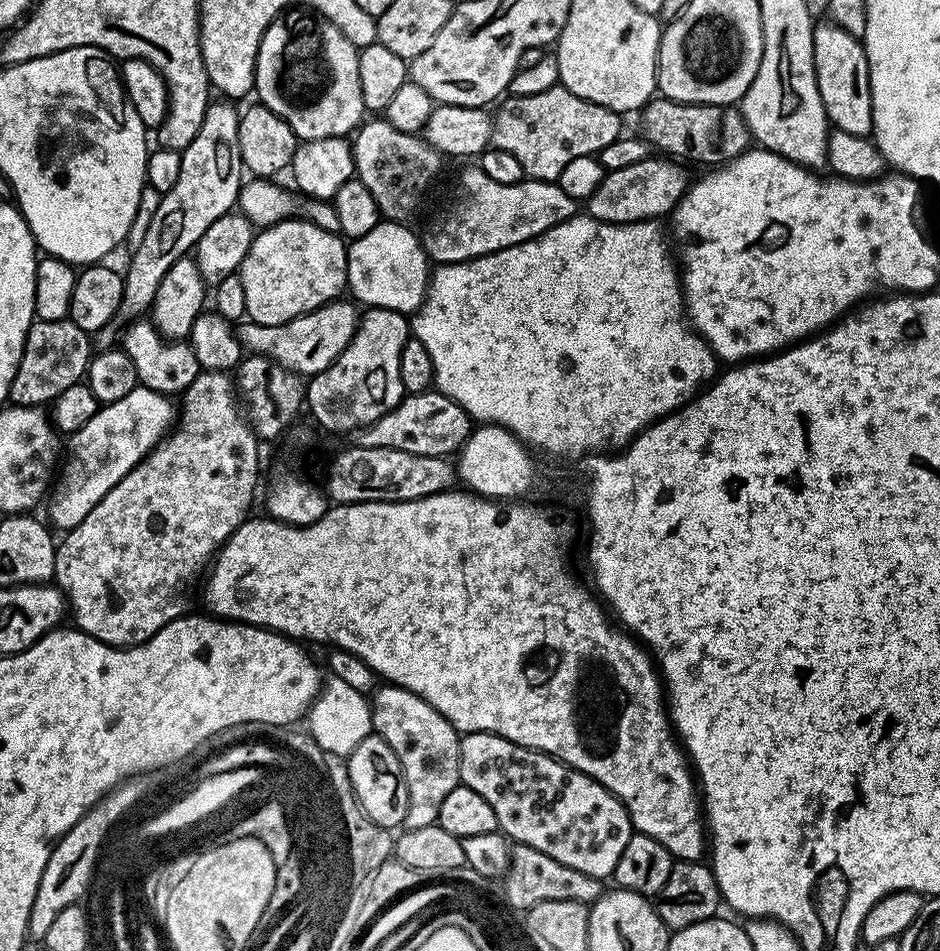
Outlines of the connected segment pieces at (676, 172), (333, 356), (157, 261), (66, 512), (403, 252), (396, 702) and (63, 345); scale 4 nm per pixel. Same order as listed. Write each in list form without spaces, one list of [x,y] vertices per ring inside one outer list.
[[[652,154],[647,160],[622,166],[622,170],[605,171],[600,184],[587,198],[587,215],[599,220],[601,224],[637,224],[643,220],[659,221],[660,216],[667,217],[684,197],[690,183],[690,176],[679,166],[675,159]]]
[[[337,298],[312,312],[302,313],[301,316],[294,317],[292,321],[282,325],[241,323],[238,335],[241,345],[249,353],[268,356],[283,368],[297,372],[299,376],[311,378],[329,368],[340,357],[342,350],[350,346],[356,328],[360,324],[361,315],[361,309],[351,299]]]
[[[209,103],[202,130],[198,130],[194,142],[180,153],[178,182],[161,195],[158,210],[154,210],[154,218],[150,218],[146,238],[135,245],[133,252],[136,253],[128,264],[128,272],[123,273],[124,297],[119,315],[125,316],[125,321],[135,321],[151,309],[154,294],[158,294],[158,285],[162,278],[166,278],[166,270],[195,249],[202,234],[210,230],[215,220],[237,207],[242,187],[242,161],[238,146],[240,112],[235,103],[220,103],[224,104]]]
[[[140,384],[117,402],[101,405],[85,426],[69,435],[65,460],[46,502],[47,519],[57,531],[80,525],[113,486],[160,443],[176,420],[176,406],[172,403],[169,397]]]
[[[381,219],[370,234],[362,234],[362,238],[347,245],[346,288],[349,293],[352,291],[350,296],[353,301],[368,308],[385,308],[405,314],[419,312],[424,299],[428,297],[430,261],[424,253],[421,237],[415,236],[408,226],[404,222]]]
[[[396,685],[380,687],[373,691],[369,701],[372,727],[394,750],[402,766],[407,786],[403,827],[418,829],[432,825],[439,821],[443,799],[460,784],[460,734],[421,696]]]
[[[72,319],[33,320],[26,334],[22,358],[16,367],[14,382],[8,391],[8,400],[21,408],[51,405],[62,390],[81,383],[85,379],[94,347],[89,333],[83,332]]]

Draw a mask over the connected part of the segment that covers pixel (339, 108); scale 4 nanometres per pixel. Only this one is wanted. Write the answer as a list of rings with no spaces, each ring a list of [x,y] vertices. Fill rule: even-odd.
[[[303,6],[289,8],[262,38],[255,95],[294,130],[297,141],[351,137],[366,116],[362,82],[358,82],[359,57],[358,49],[334,22]]]

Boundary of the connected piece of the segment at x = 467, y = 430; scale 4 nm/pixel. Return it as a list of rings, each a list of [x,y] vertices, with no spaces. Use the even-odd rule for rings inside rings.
[[[435,390],[405,395],[399,406],[382,414],[378,422],[357,428],[350,440],[357,448],[406,450],[406,454],[451,457],[459,453],[474,431],[474,421],[458,402]]]

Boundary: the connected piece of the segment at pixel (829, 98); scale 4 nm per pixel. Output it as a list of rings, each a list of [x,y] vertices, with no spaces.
[[[831,22],[817,23],[814,34],[814,70],[818,82],[818,94],[822,94],[822,106],[832,128],[846,130],[846,134],[872,136],[874,106],[870,94],[870,70],[863,43],[857,37]]]

